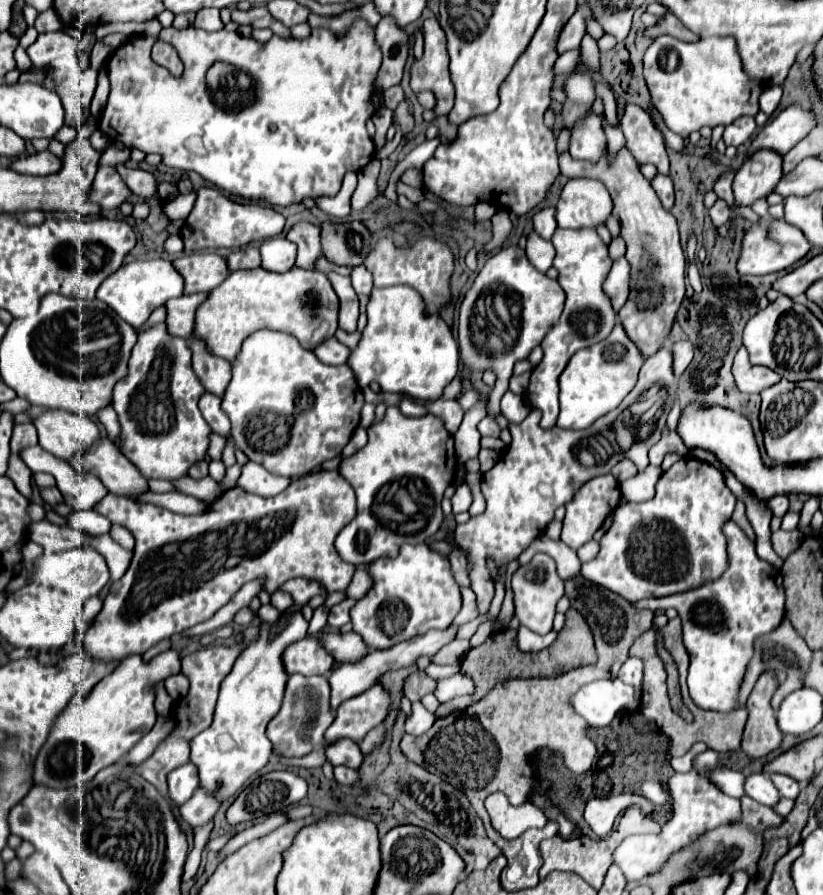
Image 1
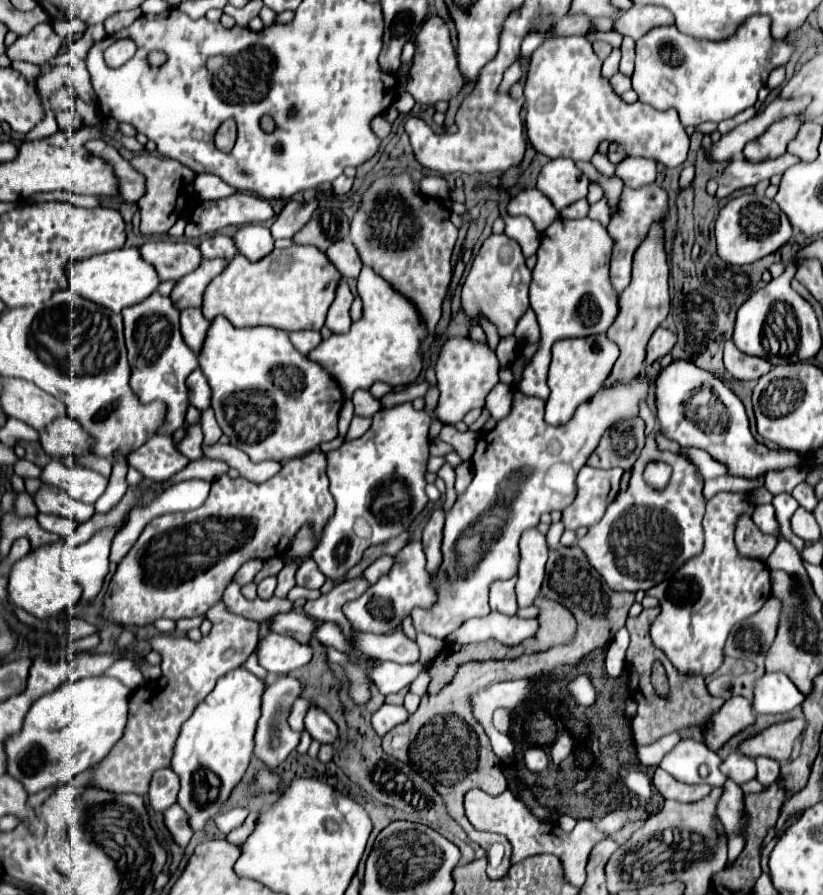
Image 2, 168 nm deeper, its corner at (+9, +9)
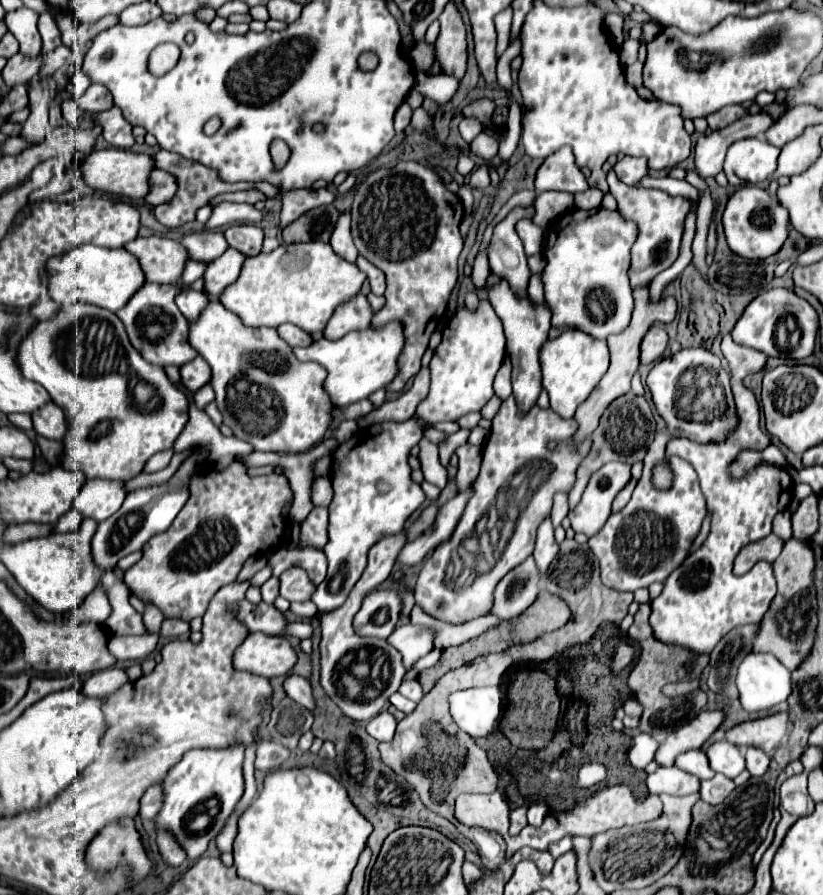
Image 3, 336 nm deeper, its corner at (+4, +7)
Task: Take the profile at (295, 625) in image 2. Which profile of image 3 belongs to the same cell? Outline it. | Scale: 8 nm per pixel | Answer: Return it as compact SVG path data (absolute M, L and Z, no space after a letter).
M242 600L236 618L242 620L250 632L264 632L268 636L284 636L284 626L288 626L288 618L266 602L254 606Z

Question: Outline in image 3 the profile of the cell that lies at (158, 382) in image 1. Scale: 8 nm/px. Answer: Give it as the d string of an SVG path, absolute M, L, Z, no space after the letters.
M144 284L132 298L130 302L118 310L116 314L126 326L130 344L142 354L142 358L150 364L156 364L160 368L166 366L184 366L196 358L196 350L192 350L188 342L188 322L180 314L174 298L180 294L178 286L164 286L164 284Z

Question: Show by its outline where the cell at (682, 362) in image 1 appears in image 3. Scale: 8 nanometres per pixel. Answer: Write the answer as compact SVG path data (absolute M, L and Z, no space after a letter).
M652 326L648 330L648 334L644 336L644 340L642 340L640 362L642 364L656 362L658 358L662 358L666 346L668 346L668 334L666 334L666 330L662 326Z

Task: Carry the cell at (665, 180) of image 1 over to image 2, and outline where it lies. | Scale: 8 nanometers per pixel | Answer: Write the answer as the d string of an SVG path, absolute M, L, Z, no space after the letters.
M625 158L617 164L615 176L623 180L629 188L639 188L643 184L651 184L655 180L655 162L647 158Z

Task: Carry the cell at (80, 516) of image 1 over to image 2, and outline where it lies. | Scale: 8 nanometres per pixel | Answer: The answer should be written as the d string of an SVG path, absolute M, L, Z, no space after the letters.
M45 482L37 490L37 494L33 496L33 502L35 502L37 510L43 512L43 514L65 516L65 518L71 518L71 520L75 520L79 524L87 522L93 516L93 506L81 504L81 502L73 500L61 488L55 488L55 486L45 484Z

